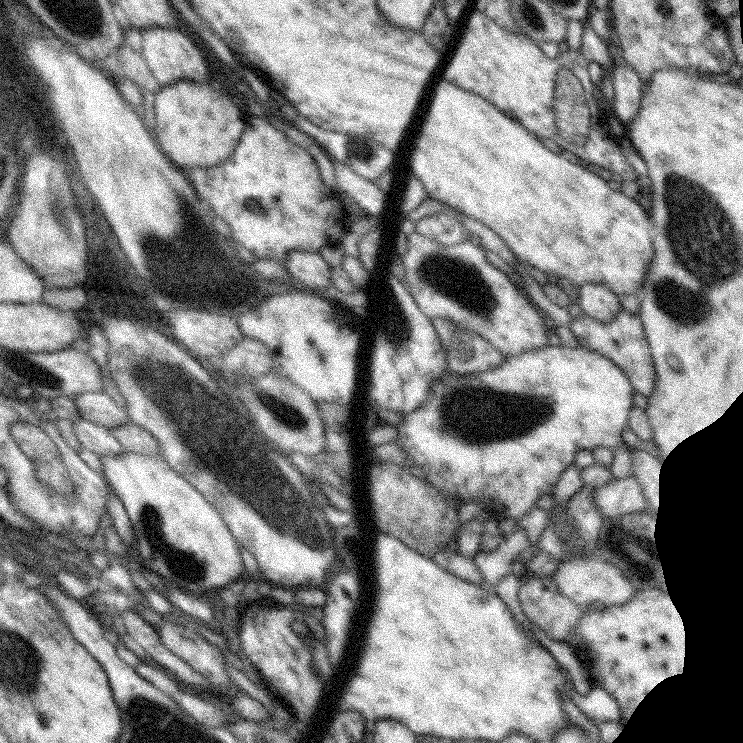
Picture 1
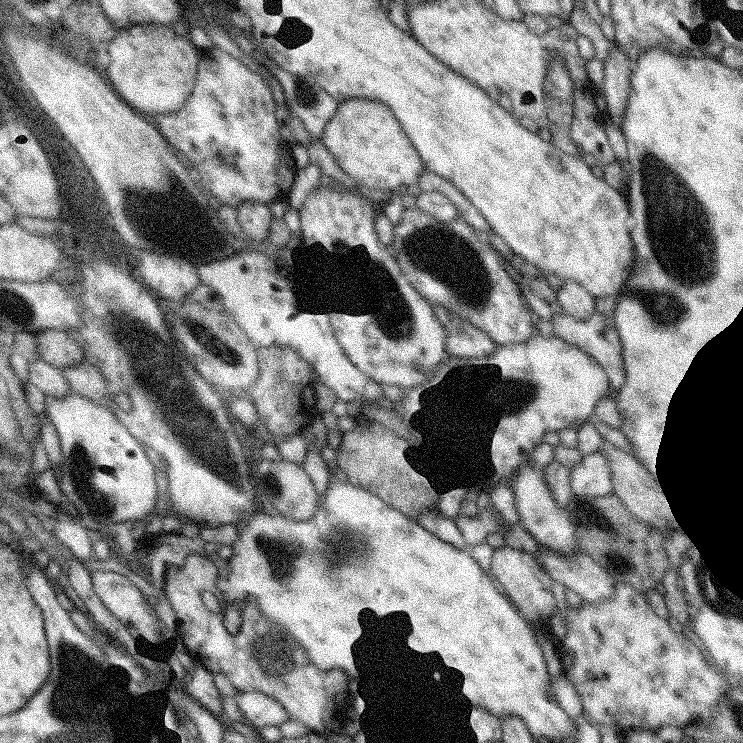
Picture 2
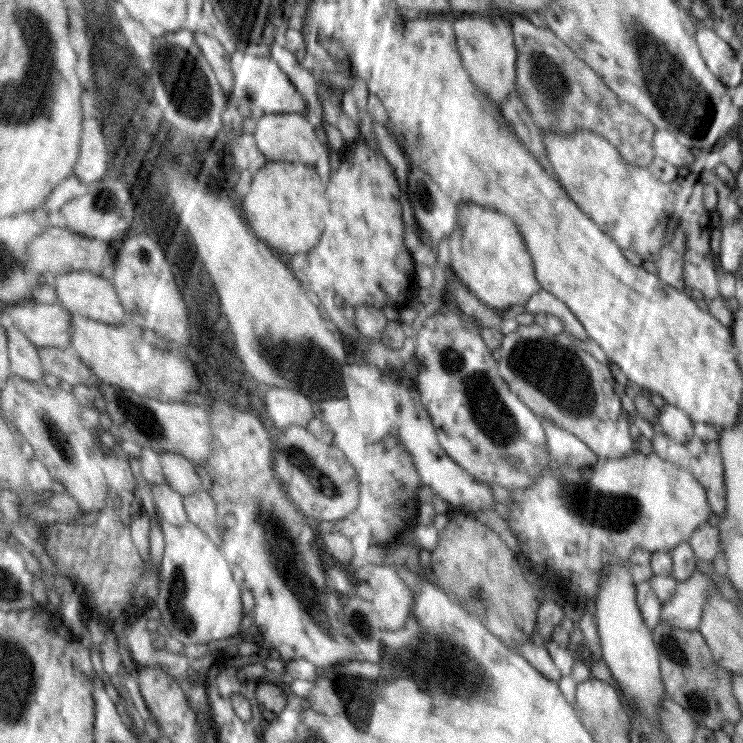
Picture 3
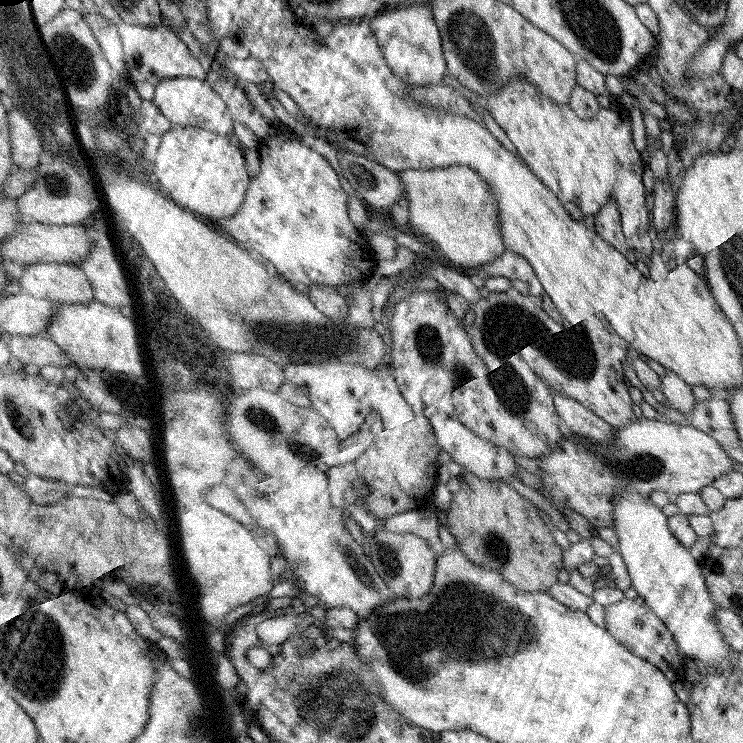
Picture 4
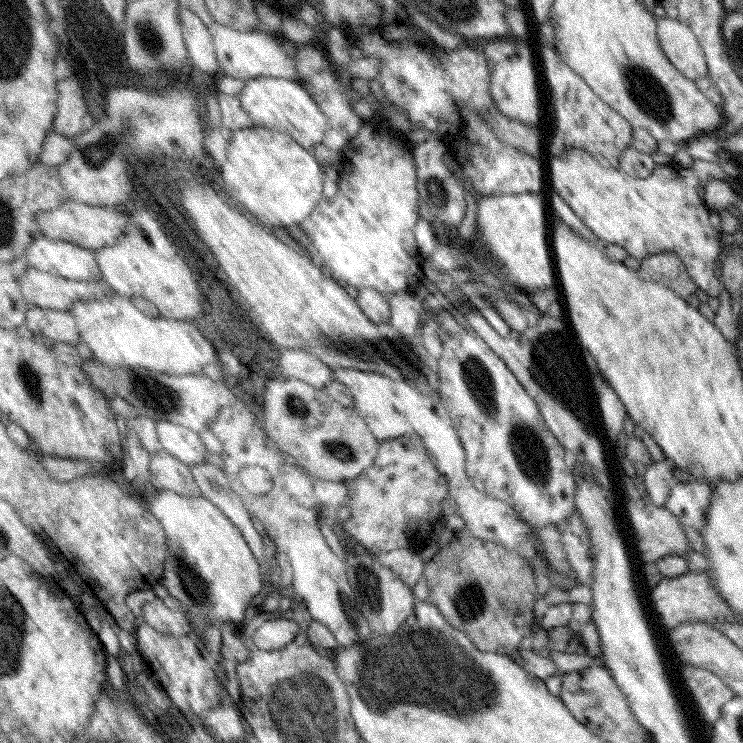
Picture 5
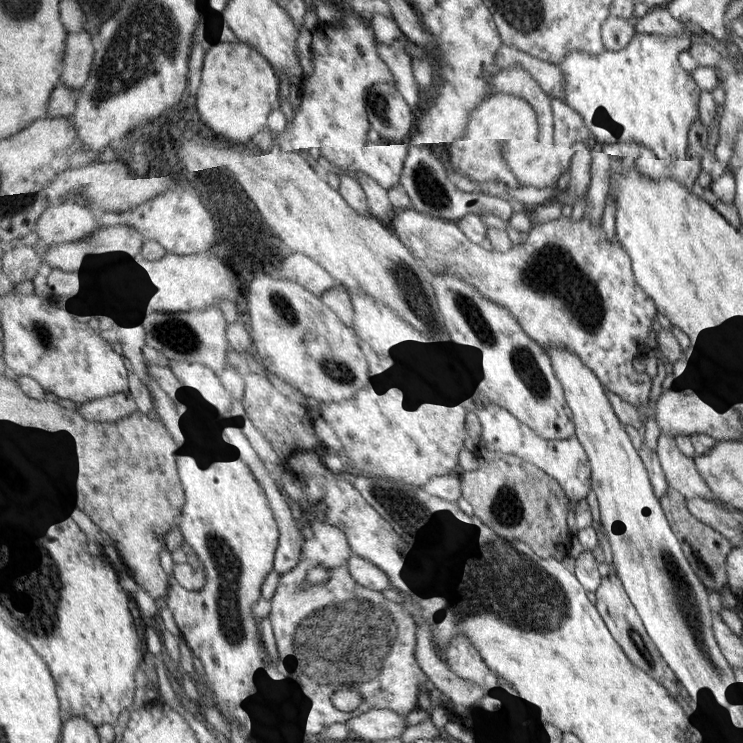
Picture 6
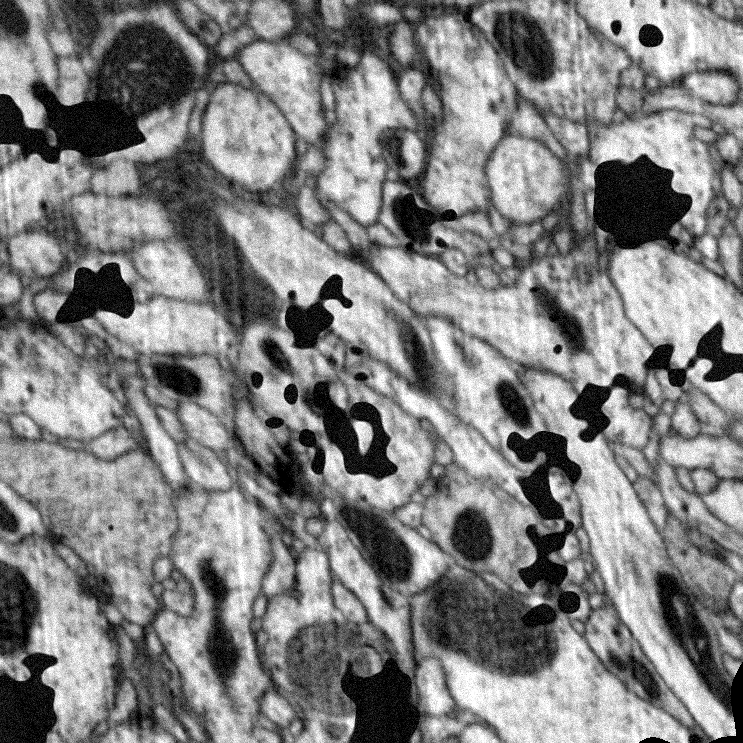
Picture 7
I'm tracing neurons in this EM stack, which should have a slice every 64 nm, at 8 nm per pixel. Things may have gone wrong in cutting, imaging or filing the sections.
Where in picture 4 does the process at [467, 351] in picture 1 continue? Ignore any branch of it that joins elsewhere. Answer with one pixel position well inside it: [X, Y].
[582, 420]

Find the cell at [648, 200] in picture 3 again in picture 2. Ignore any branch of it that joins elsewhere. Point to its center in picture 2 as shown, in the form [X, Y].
[504, 56]

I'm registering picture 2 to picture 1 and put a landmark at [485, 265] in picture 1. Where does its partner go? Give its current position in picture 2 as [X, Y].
[475, 246]

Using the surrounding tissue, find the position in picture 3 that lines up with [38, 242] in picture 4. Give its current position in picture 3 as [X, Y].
[77, 254]

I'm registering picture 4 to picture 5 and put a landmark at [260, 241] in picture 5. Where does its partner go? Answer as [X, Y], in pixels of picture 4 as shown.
[201, 241]

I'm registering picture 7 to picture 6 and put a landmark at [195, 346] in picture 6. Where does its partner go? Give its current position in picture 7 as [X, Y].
[188, 385]

